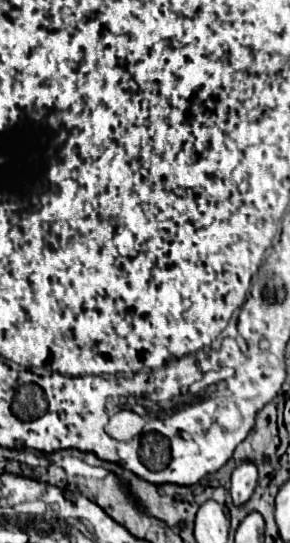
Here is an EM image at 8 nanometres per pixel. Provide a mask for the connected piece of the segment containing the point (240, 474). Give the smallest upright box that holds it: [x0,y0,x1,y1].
[230,462,258,506]

